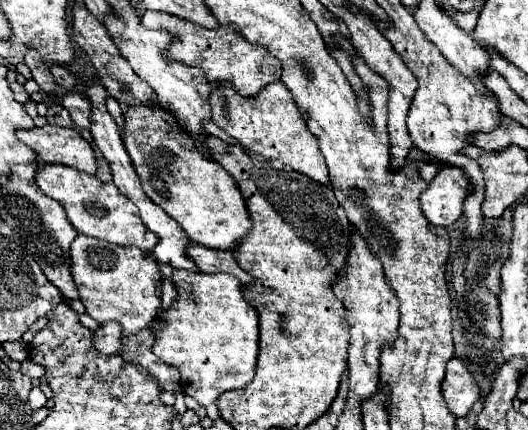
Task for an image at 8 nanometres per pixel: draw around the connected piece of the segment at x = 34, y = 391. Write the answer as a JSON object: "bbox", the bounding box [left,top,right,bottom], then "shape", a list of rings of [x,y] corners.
{"bbox":[29,387,47,409],"shape":[[[31,387],[31,391],[29,391],[29,403],[31,403],[33,409],[39,409],[39,407],[45,407],[47,397],[43,395],[43,391],[39,387]]]}

